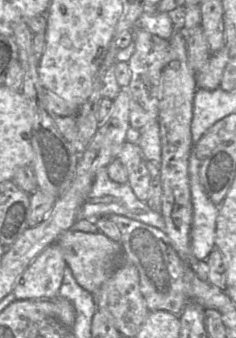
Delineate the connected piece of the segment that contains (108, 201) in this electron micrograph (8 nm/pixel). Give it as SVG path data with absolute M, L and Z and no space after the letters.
M103 167L98 170L91 191L80 209L80 218L85 219L78 219L71 229L82 232L99 233L100 230L96 226L94 219L110 214L123 215L165 232L165 222L162 214L151 210L146 202L139 200L128 182L117 183L111 180L107 168Z

